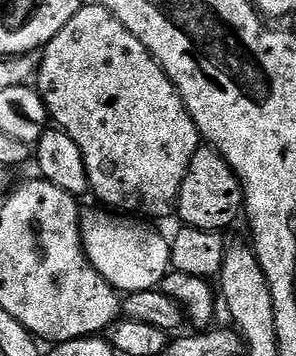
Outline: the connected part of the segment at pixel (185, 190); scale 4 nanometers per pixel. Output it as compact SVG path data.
M208 144L198 146L195 156L191 156L187 176L179 188L176 217L181 217L180 221L186 226L225 232L237 217L242 217L244 205L244 189L225 157Z

